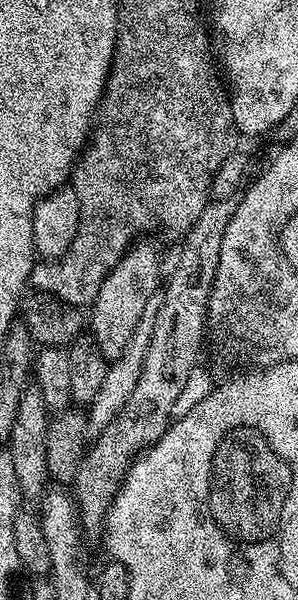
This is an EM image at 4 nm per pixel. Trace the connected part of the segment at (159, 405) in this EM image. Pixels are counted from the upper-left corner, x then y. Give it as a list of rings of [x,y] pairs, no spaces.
[[[235,199],[208,200],[201,215],[197,215],[191,228],[182,234],[183,246],[179,249],[179,258],[171,274],[168,277],[166,274],[161,289],[161,311],[157,311],[157,319],[153,322],[153,339],[149,339],[149,351],[145,351],[141,379],[137,379],[133,395],[129,395],[125,407],[117,411],[113,423],[109,423],[105,431],[94,434],[73,482],[75,506],[79,508],[79,523],[83,526],[84,534],[102,534],[109,507],[123,486],[132,461],[155,445],[161,435],[165,435],[173,420],[173,403],[177,403],[189,375],[200,364],[199,348],[203,345],[203,337],[205,341],[207,329],[207,304],[217,273],[217,263],[221,261],[221,239],[238,206],[238,200]]]

